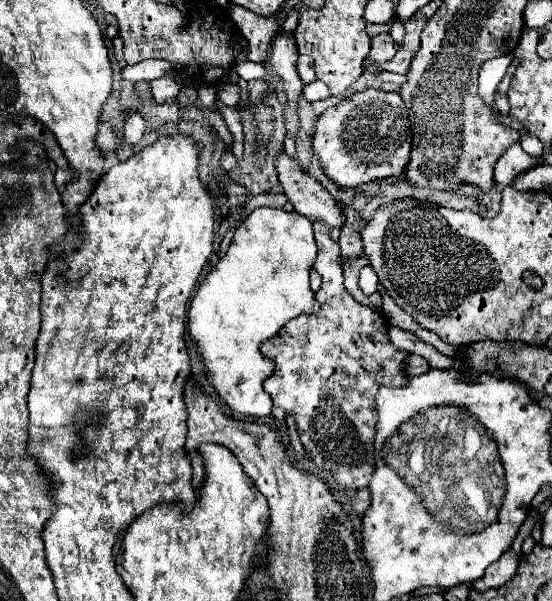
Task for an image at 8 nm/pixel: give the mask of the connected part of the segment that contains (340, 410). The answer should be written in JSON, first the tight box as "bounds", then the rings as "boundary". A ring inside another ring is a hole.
{"bounds":[260,222,406,488],"boundary":[[[312,222],[318,244],[318,256],[314,270],[322,276],[322,286],[316,292],[320,310],[314,314],[302,314],[292,318],[276,338],[266,340],[260,352],[276,360],[274,374],[264,382],[264,390],[270,394],[274,406],[284,408],[296,418],[298,434],[304,450],[310,454],[318,468],[326,468],[336,476],[336,482],[344,488],[368,488],[374,472],[374,396],[376,386],[404,386],[406,374],[406,350],[398,350],[388,338],[388,320],[380,310],[362,306],[344,288],[344,276],[340,268],[340,246],[330,238],[330,226],[324,222]]]}

